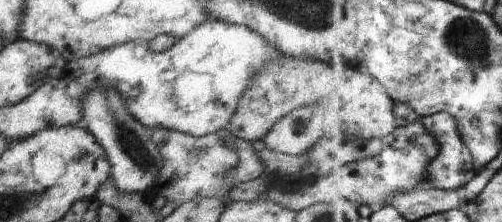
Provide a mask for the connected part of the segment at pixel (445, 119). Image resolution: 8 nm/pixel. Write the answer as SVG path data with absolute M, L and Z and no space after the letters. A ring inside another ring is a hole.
M450 112L425 116L421 120L424 126L437 138L439 155L429 166L429 179L436 188L452 190L466 186L477 176L473 154L469 146L460 138L459 122Z

